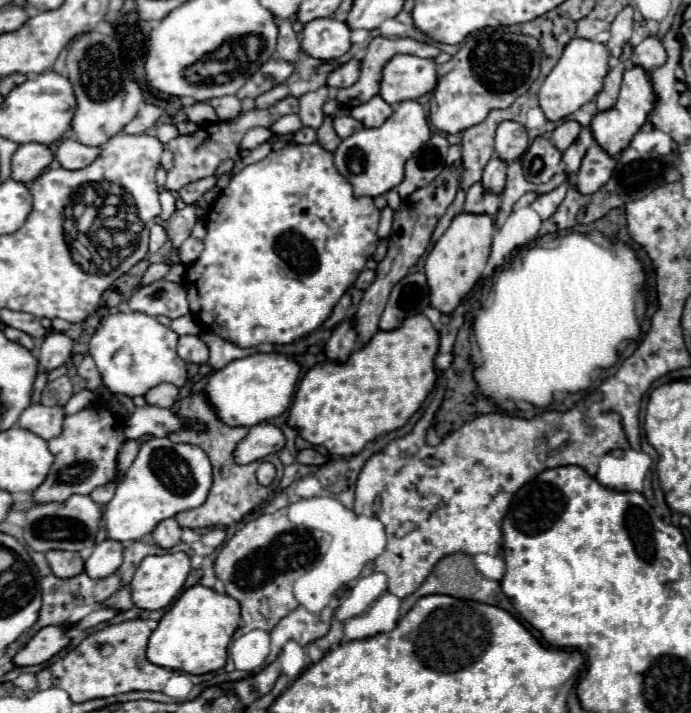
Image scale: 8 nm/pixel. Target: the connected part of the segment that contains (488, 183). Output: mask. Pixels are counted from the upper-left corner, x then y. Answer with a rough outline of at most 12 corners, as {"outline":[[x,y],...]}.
{"outline":[[493,155],[483,171],[483,187],[501,193],[507,163]]}

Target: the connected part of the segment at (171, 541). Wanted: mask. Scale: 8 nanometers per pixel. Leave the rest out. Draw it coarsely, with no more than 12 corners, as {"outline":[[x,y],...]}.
{"outline":[[165,519],[153,529],[157,545],[171,549],[181,541],[177,519]]}

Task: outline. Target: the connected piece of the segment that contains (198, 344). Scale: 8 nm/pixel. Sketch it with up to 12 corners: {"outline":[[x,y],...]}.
{"outline":[[199,335],[179,337],[177,353],[187,363],[207,363],[209,347]]}

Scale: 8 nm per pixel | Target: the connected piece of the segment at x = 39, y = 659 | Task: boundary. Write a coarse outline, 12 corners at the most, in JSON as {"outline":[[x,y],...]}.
{"outline":[[67,625],[43,627],[15,657],[15,667],[41,665],[69,639]]}

